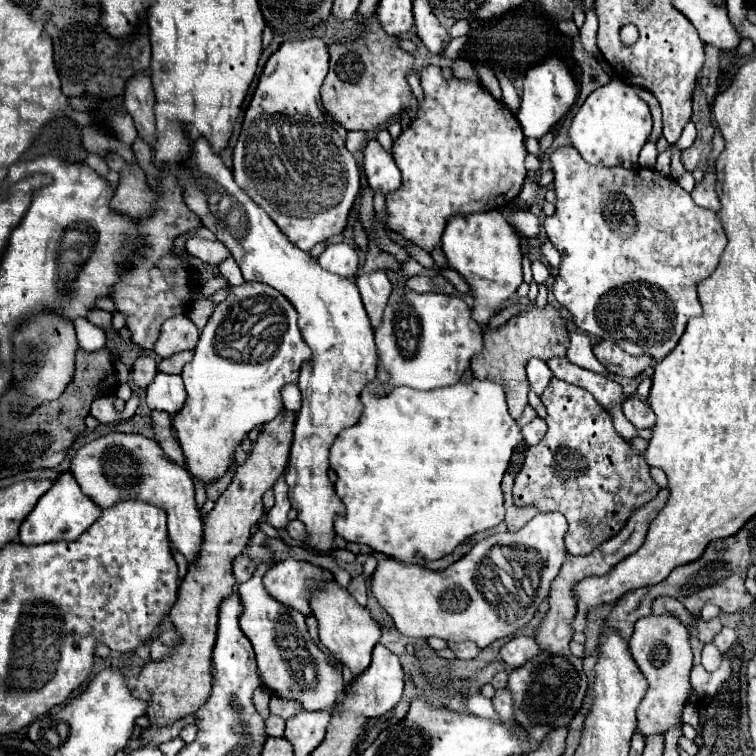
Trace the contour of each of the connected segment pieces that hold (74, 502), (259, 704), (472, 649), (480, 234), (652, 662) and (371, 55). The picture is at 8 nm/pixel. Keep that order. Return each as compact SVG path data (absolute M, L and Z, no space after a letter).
M64 472L54 482L54 486L38 500L32 514L24 520L20 528L20 542L30 546L30 544L56 542L56 540L76 540L84 530L88 530L100 518L100 514L102 510L86 494L82 494L72 472Z
M258 686L252 694L252 702L254 702L254 708L258 710L258 714L262 718L268 718L270 716L270 710L268 710L268 700L270 700L270 692L262 686Z
M448 642L448 648L456 654L456 658L462 660L470 660L480 654L480 648L476 648L476 644L472 642Z
M498 210L452 216L442 234L442 250L448 258L448 268L460 272L472 288L476 298L472 318L478 324L486 324L522 284L523 255L520 238Z
M648 616L636 622L634 634L628 640L630 654L638 664L640 672L648 680L648 690L644 700L638 706L638 732L644 738L654 734L666 734L670 728L678 726L678 716L692 692L690 686L690 670L692 670L692 648L690 634L686 626L674 616Z
M376 16L360 30L360 38L344 44L330 44L330 70L320 88L324 110L346 130L376 130L410 106L410 86L406 72L412 70L414 56L398 48L398 38L382 32Z

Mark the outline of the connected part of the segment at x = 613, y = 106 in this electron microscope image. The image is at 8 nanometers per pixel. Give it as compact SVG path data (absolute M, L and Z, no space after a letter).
M612 80L586 98L586 102L580 106L572 120L568 136L570 144L588 164L638 170L638 154L648 142L650 132L652 116L648 104L634 92L632 86L624 84L622 80Z

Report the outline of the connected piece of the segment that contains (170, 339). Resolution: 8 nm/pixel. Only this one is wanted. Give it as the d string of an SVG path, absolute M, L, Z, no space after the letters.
M174 316L172 320L164 322L164 328L154 346L154 352L160 358L170 358L188 348L196 348L198 334L200 332L196 330L196 326L188 316Z

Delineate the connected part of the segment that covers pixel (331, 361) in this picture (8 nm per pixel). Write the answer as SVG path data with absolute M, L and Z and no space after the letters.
M192 130L190 134L196 138L194 146L192 146L192 154L176 170L180 182L186 188L184 198L186 198L188 208L200 216L200 220L206 228L212 228L220 236L220 242L232 252L232 258L240 266L244 280L264 282L264 284L276 288L278 292L282 292L292 302L292 306L298 312L298 326L302 332L302 338L312 348L312 362L300 370L300 380L298 380L298 386L300 386L304 400L302 400L302 410L296 416L294 440L292 440L290 460L288 460L290 468L286 468L286 484L290 486L292 508L298 512L298 520L304 524L304 528L308 532L306 534L308 540L304 542L304 548L312 550L314 554L332 554L336 550L336 546L334 546L334 536L336 536L334 534L334 518L344 514L344 506L342 506L340 498L336 496L334 486L328 480L328 468L330 468L328 456L330 456L330 446L332 446L334 438L344 428L358 424L362 410L364 410L364 406L360 402L360 394L362 394L364 386L376 378L378 354L376 354L376 344L374 344L374 334L372 334L368 314L364 310L364 304L362 304L362 298L360 298L356 284L350 282L348 278L342 278L342 276L336 276L336 274L324 270L314 258L310 258L308 252L302 252L286 236L282 236L282 232L276 228L276 224L272 224L270 216L260 206L256 206L248 194L244 194L238 188L238 184L232 178L232 172L224 166L222 158L212 152L210 144L196 130Z

